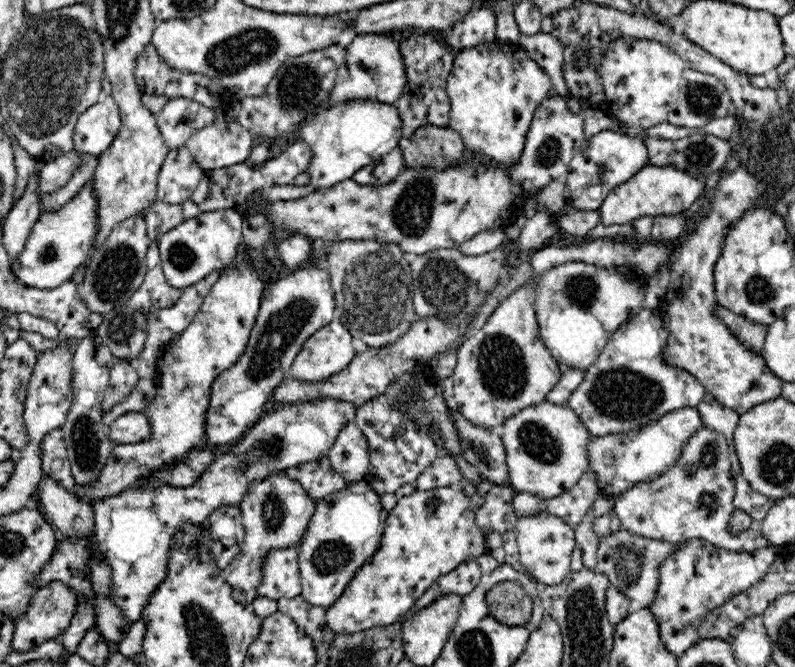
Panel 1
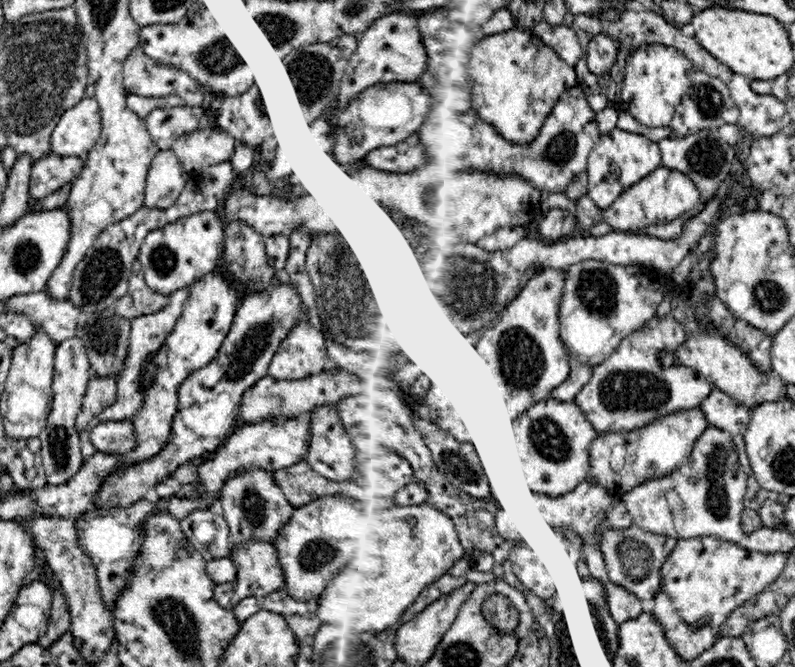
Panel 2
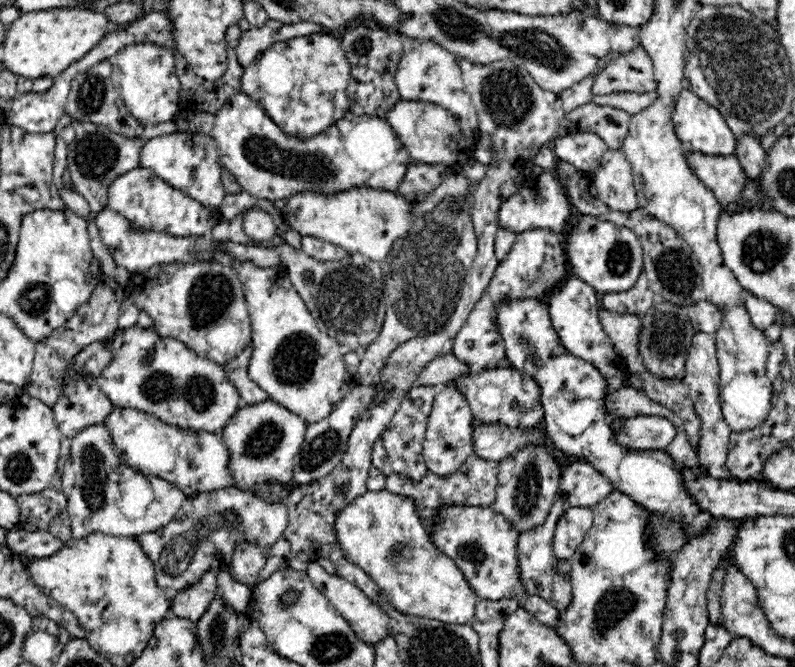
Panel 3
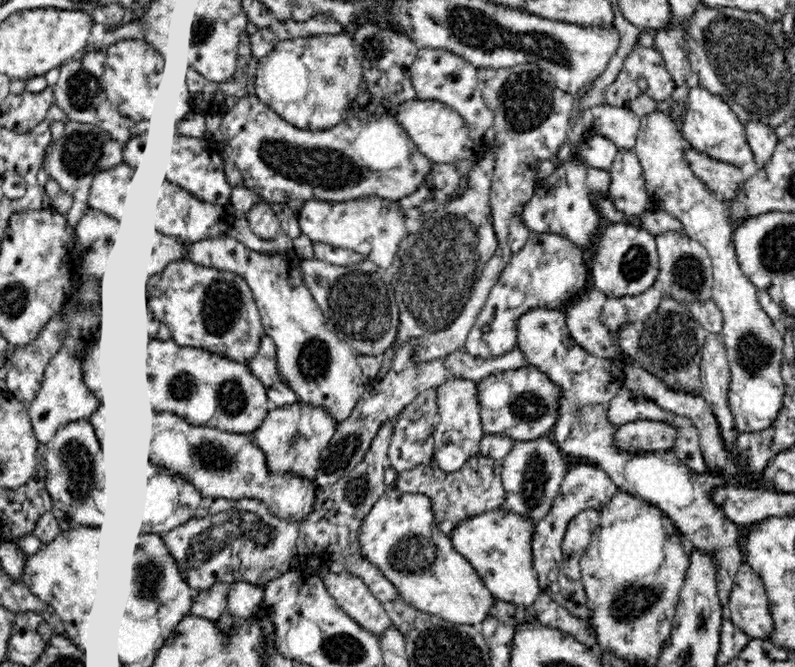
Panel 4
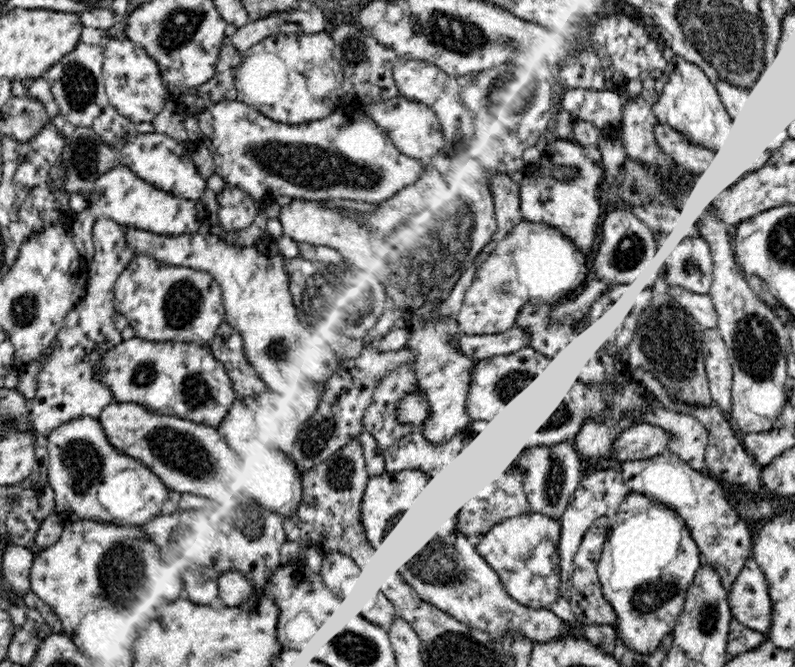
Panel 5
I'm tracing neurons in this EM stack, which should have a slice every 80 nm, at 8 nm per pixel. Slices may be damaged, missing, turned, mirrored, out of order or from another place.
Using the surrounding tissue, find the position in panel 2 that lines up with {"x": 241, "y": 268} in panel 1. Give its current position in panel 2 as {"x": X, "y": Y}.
{"x": 225, "y": 271}

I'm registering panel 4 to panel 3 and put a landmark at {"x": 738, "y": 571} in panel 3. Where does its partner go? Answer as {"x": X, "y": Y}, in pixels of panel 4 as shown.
{"x": 749, "y": 573}

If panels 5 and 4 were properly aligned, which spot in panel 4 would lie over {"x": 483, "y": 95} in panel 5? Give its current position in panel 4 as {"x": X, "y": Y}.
{"x": 504, "y": 92}

